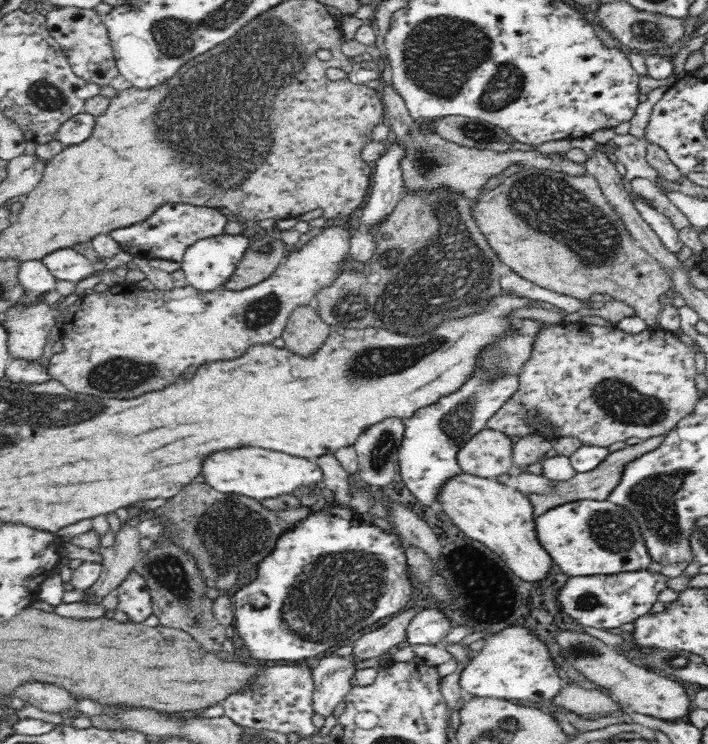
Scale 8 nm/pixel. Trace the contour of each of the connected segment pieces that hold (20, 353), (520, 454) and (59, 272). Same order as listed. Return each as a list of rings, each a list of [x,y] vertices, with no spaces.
[[[45,300],[40,303],[34,303],[29,307],[10,307],[3,319],[5,319],[5,327],[9,332],[7,340],[8,353],[12,359],[20,359],[22,361],[36,361],[42,356],[48,333],[55,326],[55,305],[49,305]]]
[[[528,435],[514,440],[512,461],[526,474],[528,466],[536,462],[546,462],[546,453],[552,449],[551,441],[542,435]]]
[[[73,248],[55,250],[41,261],[57,279],[68,282],[78,283],[96,273],[92,261]]]

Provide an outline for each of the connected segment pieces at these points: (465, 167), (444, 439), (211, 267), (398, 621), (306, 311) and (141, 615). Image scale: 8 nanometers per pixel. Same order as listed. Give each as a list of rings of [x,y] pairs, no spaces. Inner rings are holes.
[[[384,86],[382,90],[382,104],[386,110],[386,116],[390,121],[390,130],[394,132],[395,138],[407,148],[406,158],[400,163],[403,174],[403,186],[405,190],[420,190],[420,188],[436,188],[445,186],[454,192],[462,192],[470,195],[478,192],[490,178],[500,174],[506,166],[512,162],[523,164],[523,168],[548,168],[556,172],[564,172],[574,176],[587,173],[584,164],[572,162],[564,157],[544,157],[540,151],[513,150],[508,152],[496,152],[490,149],[480,150],[447,141],[438,133],[422,131],[412,120],[405,102],[397,94],[393,86]]]
[[[522,319],[518,322],[521,327],[517,331],[512,331],[506,335],[496,346],[491,346],[490,350],[482,352],[481,367],[477,373],[465,382],[464,386],[455,393],[449,394],[444,398],[439,398],[434,406],[425,406],[418,409],[413,417],[404,420],[405,432],[398,452],[399,470],[404,484],[412,492],[412,495],[418,499],[424,506],[435,506],[440,503],[442,498],[441,488],[454,476],[460,476],[463,473],[458,465],[457,454],[464,447],[464,444],[472,439],[474,435],[486,429],[490,417],[496,414],[496,411],[518,390],[518,370],[522,364],[530,358],[532,352],[532,342],[534,334],[540,330],[540,326],[546,323],[538,319]]]
[[[224,234],[199,240],[189,246],[181,260],[181,269],[184,271],[188,285],[203,293],[213,293],[216,289],[224,288],[234,274],[237,264],[243,259],[249,242],[250,239],[241,234]]]
[[[420,606],[402,609],[376,625],[373,631],[365,633],[354,642],[352,659],[366,660],[394,651],[394,648],[407,638],[408,625],[421,610]]]
[[[315,301],[296,306],[285,323],[282,338],[286,348],[300,356],[310,356],[328,338],[331,325],[320,316]]]
[[[132,570],[131,574],[124,578],[118,592],[117,608],[124,612],[130,622],[143,623],[148,616],[153,614],[151,594],[145,578]]]

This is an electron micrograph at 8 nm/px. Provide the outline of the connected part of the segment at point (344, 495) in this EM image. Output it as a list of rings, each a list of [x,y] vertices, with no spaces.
[[[320,456],[317,464],[322,468],[324,473],[324,484],[334,494],[334,506],[339,506],[343,510],[352,510],[349,475],[340,466],[338,460],[334,456]]]

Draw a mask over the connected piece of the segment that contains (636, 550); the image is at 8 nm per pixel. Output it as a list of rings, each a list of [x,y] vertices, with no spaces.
[[[608,500],[568,502],[538,515],[535,523],[541,545],[569,578],[635,572],[648,569],[652,562],[637,519]]]

